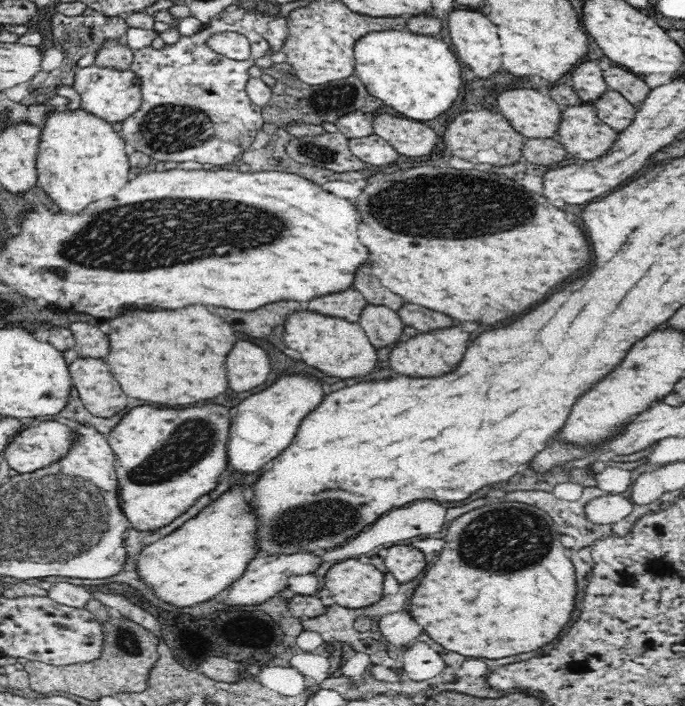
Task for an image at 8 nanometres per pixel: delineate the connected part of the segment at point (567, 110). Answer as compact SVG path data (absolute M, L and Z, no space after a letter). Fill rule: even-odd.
M582 102L579 105L570 105L562 109L557 138L564 145L568 157L579 158L580 162L582 162L594 160L605 155L610 150L610 147L617 139L619 131L602 122L592 103Z

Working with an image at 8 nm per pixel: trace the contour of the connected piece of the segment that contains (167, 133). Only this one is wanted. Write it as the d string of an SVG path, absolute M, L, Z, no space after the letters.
M224 9L218 13L208 25L202 27L192 36L181 36L174 44L164 44L159 49L153 45L133 51L133 61L130 65L140 77L140 92L142 102L139 109L123 122L121 137L128 144L129 150L140 151L151 159L159 161L173 160L184 162L196 160L200 164L228 164L234 158L240 157L240 149L252 143L257 132L263 126L262 107L250 101L246 93L246 82L250 80L248 68L261 56L271 55L270 44L257 32L246 32L246 38L251 46L251 55L246 60L232 60L214 52L206 41L212 34L232 32L228 26L228 12Z

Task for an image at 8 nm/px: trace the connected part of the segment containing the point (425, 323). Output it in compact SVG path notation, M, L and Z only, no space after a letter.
M404 303L398 310L404 325L413 326L420 333L430 332L438 328L452 326L454 320L440 312L414 303Z

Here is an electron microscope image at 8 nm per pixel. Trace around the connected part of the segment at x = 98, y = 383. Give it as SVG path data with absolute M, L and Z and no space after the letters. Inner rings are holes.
M77 357L69 364L69 372L74 388L90 413L110 418L128 406L130 398L109 372L105 359Z

